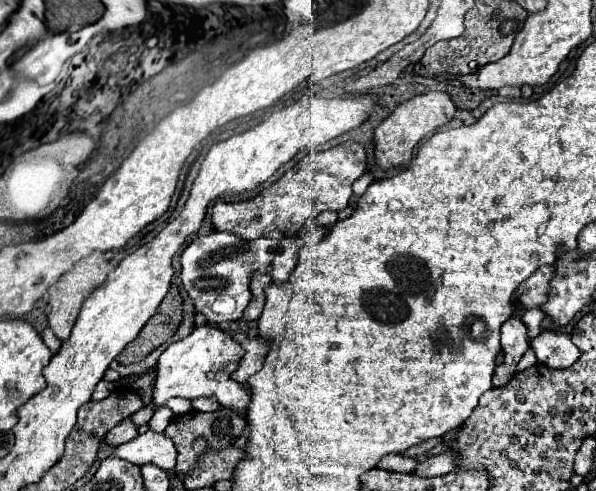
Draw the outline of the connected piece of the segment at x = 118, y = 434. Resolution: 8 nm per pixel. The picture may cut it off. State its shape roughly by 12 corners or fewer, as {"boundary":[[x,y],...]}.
{"boundary":[[130,418],[106,434],[106,444],[120,446],[138,436]]}

